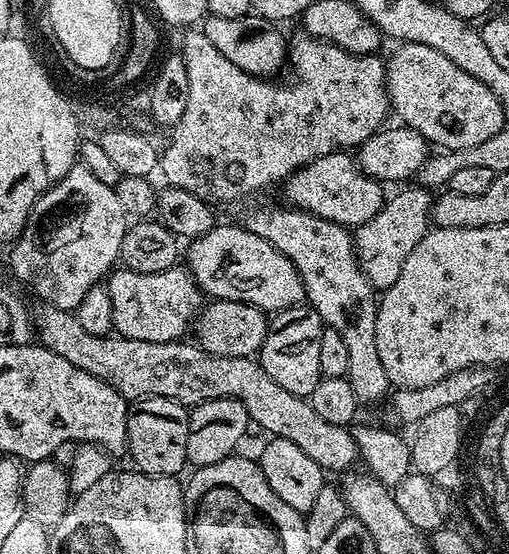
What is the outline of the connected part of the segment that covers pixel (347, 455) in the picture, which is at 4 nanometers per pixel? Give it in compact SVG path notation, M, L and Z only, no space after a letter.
M50 303L35 306L32 311L32 323L36 328L36 339L39 344L52 353L60 353L64 361L72 361L76 369L84 369L84 373L92 373L92 377L100 377L112 389L116 389L127 401L164 397L176 401L181 407L193 409L201 403L216 401L217 399L235 399L248 409L251 424L256 428L263 427L267 436L276 439L287 439L307 453L312 461L316 461L324 471L338 471L342 473L351 470L354 463L359 460L358 446L353 434L345 427L329 425L324 417L317 416L309 400L305 396L288 393L288 389L280 389L272 377L262 368L261 362L254 357L220 357L208 353L197 342L179 341L177 343L161 343L160 341L136 341L121 337L103 337L93 335L80 325L77 314L54 307Z

